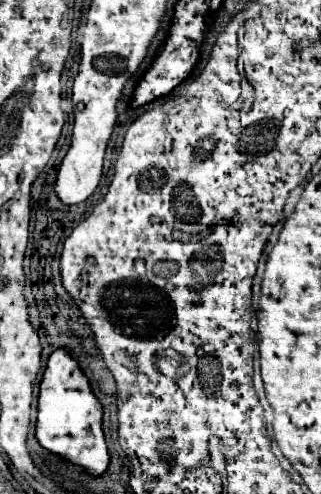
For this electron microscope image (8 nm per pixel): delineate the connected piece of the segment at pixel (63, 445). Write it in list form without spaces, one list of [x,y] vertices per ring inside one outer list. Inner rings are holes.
[[[56,349],[50,355],[40,381],[36,439],[46,451],[66,463],[78,465],[90,477],[100,477],[108,467],[110,457],[102,433],[102,405],[94,397],[84,373],[78,369],[76,359],[64,349]]]

